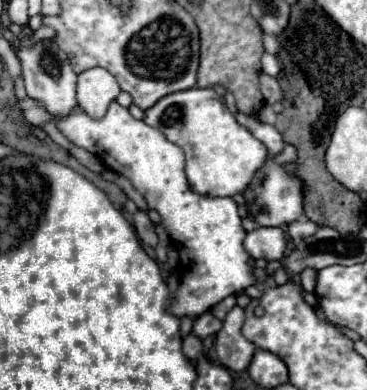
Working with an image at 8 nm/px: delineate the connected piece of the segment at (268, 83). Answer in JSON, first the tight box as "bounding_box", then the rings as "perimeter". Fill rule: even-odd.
{"bounding_box":[259,73,283,105],"perimeter":[[[261,73],[261,79],[259,81],[261,81],[261,93],[263,93],[263,97],[265,97],[265,101],[269,105],[273,105],[277,101],[283,101],[283,91],[281,91],[277,79]]]}

